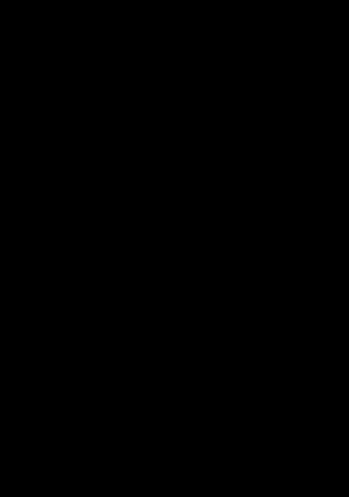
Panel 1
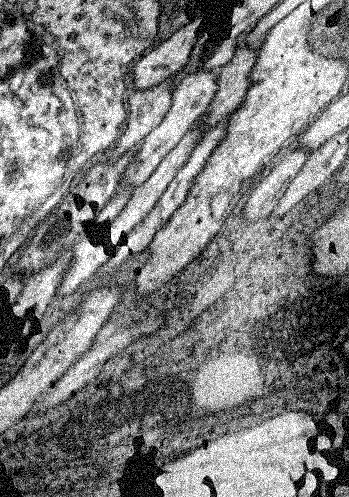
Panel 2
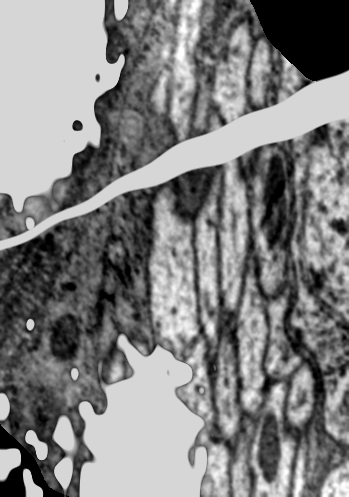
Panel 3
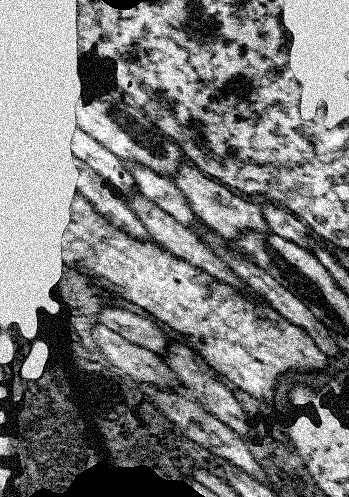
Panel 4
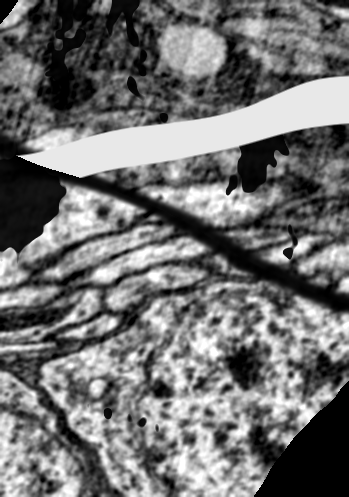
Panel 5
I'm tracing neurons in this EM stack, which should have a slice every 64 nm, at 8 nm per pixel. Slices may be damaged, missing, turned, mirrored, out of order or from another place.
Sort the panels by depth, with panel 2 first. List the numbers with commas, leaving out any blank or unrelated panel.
2, 3, 5, 4

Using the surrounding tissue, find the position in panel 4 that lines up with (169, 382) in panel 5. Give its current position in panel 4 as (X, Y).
(305, 141)

